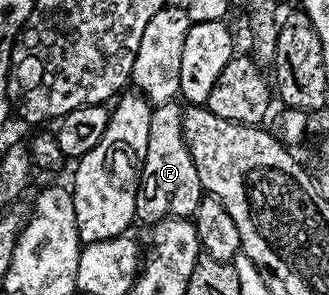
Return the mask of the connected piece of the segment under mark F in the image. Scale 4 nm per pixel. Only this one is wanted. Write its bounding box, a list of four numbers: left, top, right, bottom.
[135,101,204,223]

